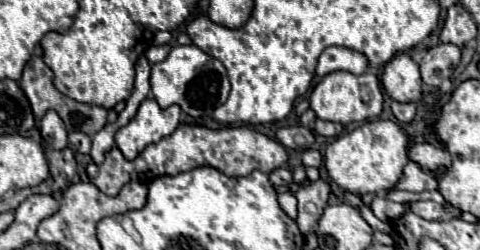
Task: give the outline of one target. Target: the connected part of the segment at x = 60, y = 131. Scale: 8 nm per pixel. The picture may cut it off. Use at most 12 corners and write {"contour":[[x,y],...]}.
{"contour":[[57,112],[41,120],[41,136],[55,150],[67,146],[67,130]]}

